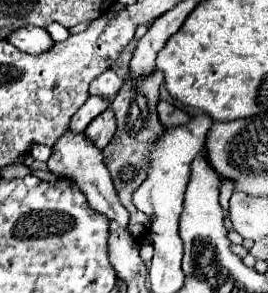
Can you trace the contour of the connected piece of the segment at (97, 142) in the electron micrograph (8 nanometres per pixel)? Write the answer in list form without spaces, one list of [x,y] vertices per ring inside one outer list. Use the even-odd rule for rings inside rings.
[[[105,109],[101,115],[97,115],[97,119],[93,119],[93,123],[89,123],[89,127],[83,131],[83,135],[97,149],[105,149],[113,137],[113,133],[115,133],[115,127],[117,127],[115,113],[111,109]]]

